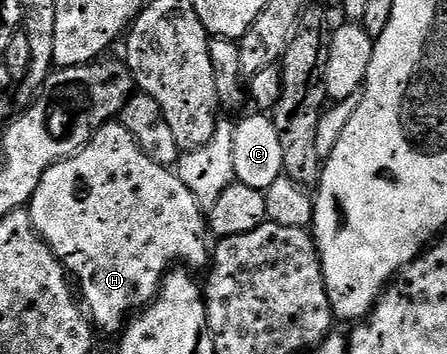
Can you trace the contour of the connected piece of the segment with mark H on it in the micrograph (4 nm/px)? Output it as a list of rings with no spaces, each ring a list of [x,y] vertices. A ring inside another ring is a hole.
[[[118,122],[101,126],[101,130],[97,130],[95,137],[78,154],[71,156],[67,160],[57,162],[53,166],[49,166],[49,170],[45,170],[45,174],[33,194],[29,211],[31,221],[39,237],[50,246],[56,258],[61,261],[64,268],[77,281],[78,287],[81,289],[82,307],[85,309],[92,325],[100,333],[122,333],[128,317],[146,308],[155,299],[155,295],[159,293],[159,285],[163,283],[163,277],[172,271],[174,264],[171,263],[174,260],[184,260],[188,264],[184,265],[191,270],[203,267],[203,269],[206,269],[209,264],[209,244],[207,248],[207,240],[209,241],[209,220],[205,215],[204,208],[198,204],[197,198],[190,192],[189,187],[185,186],[181,178],[170,167],[153,162],[153,158],[149,158],[149,154],[145,154],[141,150],[141,146],[137,146],[133,134],[129,134],[129,130],[125,130],[125,126]]]

